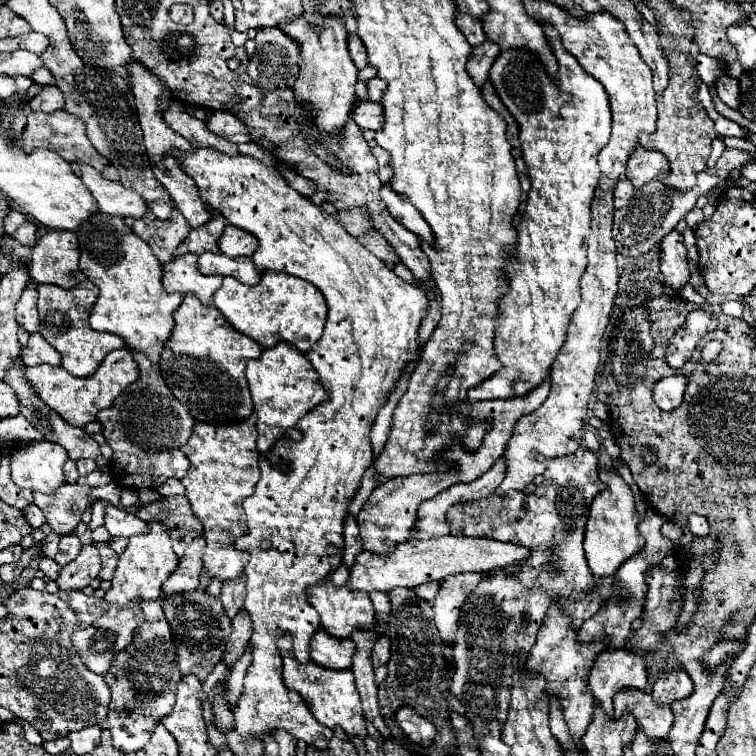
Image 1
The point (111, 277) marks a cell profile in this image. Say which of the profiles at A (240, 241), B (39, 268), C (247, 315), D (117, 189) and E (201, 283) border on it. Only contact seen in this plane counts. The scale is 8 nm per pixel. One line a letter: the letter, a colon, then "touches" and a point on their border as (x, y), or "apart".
A: apart
B: touches (79, 255)
C: apart
D: touches (111, 214)
E: touches (163, 284)

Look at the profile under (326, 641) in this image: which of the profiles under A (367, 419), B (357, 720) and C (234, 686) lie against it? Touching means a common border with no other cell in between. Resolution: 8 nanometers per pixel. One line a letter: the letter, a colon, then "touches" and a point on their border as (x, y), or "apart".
A: touches (309, 644)
B: touches (329, 668)
C: apart

